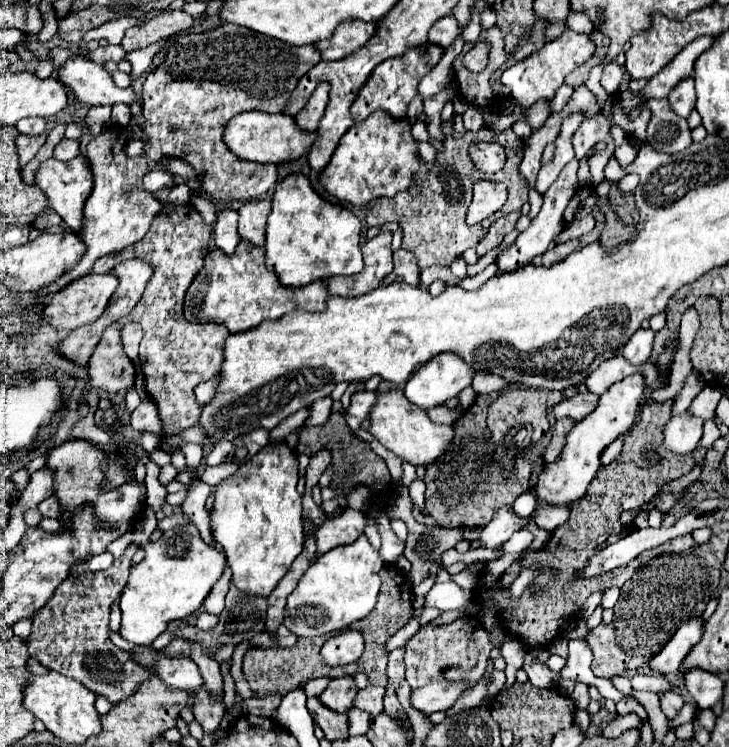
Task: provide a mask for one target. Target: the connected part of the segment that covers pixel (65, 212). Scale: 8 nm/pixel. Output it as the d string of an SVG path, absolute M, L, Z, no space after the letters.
M78 156L70 162L58 162L54 158L50 158L48 162L44 162L40 166L40 170L36 172L36 184L44 190L44 194L48 196L50 200L50 206L54 212L58 212L62 216L62 220L66 222L66 226L78 234L80 228L82 228L82 208L84 208L84 202L86 198L90 196L92 192L92 186L94 186L94 176L90 172L90 166L86 162L84 156Z

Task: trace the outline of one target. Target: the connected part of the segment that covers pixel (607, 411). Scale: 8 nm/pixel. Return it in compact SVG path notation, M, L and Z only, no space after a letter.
M637 372L632 376L627 376L620 382L612 385L612 388L600 396L598 406L586 416L584 420L576 422L574 428L566 436L566 444L562 448L562 454L556 462L546 464L544 472L540 474L538 486L536 486L536 504L550 504L550 506L572 506L576 500L580 500L594 476L600 470L600 456L604 448L614 442L618 436L624 436L626 432L632 430L638 412L640 412L640 402L646 393L644 377Z

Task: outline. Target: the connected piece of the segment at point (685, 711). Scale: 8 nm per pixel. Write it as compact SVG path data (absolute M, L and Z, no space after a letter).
M687 703L683 706L682 710L674 720L669 720L670 729L675 729L677 726L687 722L692 722L693 717L697 711L697 704Z

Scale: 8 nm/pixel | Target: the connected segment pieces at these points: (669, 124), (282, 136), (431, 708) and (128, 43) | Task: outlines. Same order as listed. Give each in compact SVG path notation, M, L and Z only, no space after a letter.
M648 100L648 108L654 112L648 124L648 142L654 150L676 154L692 144L686 118L670 112L666 100Z
M242 112L234 116L226 124L224 132L224 142L226 146L242 160L254 160L254 162L270 162L270 164L280 164L280 162L292 162L298 160L308 152L308 148L314 144L318 138L318 132L302 132L298 124L294 124L292 116L282 114L266 114L266 112Z
M466 680L430 682L424 688L412 690L412 704L424 714L446 712L466 690L470 690L470 684L466 684Z
M172 10L172 12L164 12L162 16L158 18L152 18L150 22L146 24L140 24L140 26L134 26L134 28L128 28L120 46L126 50L126 52L132 52L132 50L138 50L138 48L146 48L158 40L164 40L164 38L170 38L170 36L176 36L180 32L186 32L186 30L192 30L194 26L202 24L206 20L206 14L194 18L190 16L188 12L184 10Z

